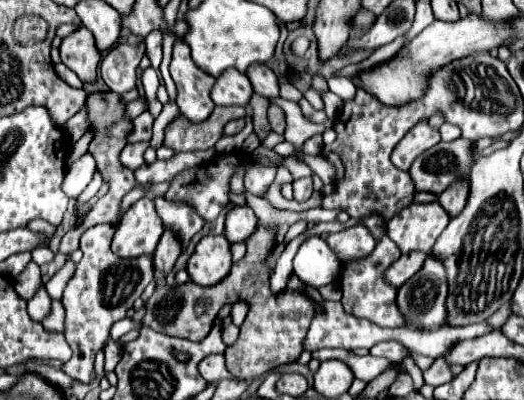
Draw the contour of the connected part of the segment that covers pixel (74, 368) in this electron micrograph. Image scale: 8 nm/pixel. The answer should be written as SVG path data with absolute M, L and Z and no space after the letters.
M113 225L89 227L83 233L81 245L79 245L83 251L83 259L77 263L75 275L69 279L63 291L63 307L67 313L65 339L73 351L73 357L63 365L63 371L81 383L89 383L95 379L93 359L95 359L95 353L105 347L111 325L127 315L133 301L153 281L151 255L143 255L137 259L117 257L111 251L113 233L115 233Z

